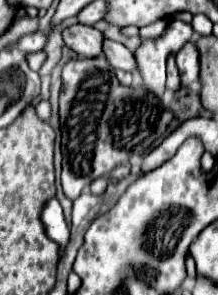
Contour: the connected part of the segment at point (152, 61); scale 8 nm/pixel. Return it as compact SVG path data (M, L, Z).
M173 19L161 37L145 39L137 47L135 59L141 71L143 85L157 97L161 97L165 91L165 67L169 55L177 53L189 39L193 39L191 25Z

